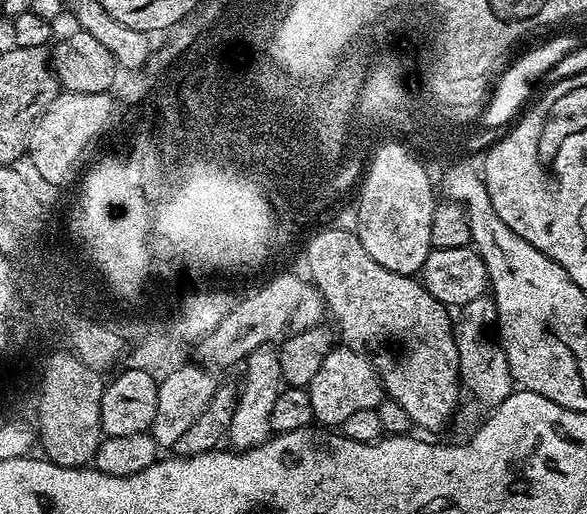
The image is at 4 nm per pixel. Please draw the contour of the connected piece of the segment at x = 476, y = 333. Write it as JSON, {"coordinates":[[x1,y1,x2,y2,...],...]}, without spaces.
{"coordinates":[[484,295,460,306,459,313,461,313,461,318,459,316,456,318,455,336,457,339,457,375,461,388,464,396,470,397,479,408,485,409,484,411,492,411,495,407,499,407,499,403,503,403,503,399,507,399,515,389,515,382,507,363,507,355,501,349,500,340,495,336,497,305,492,296]]}

